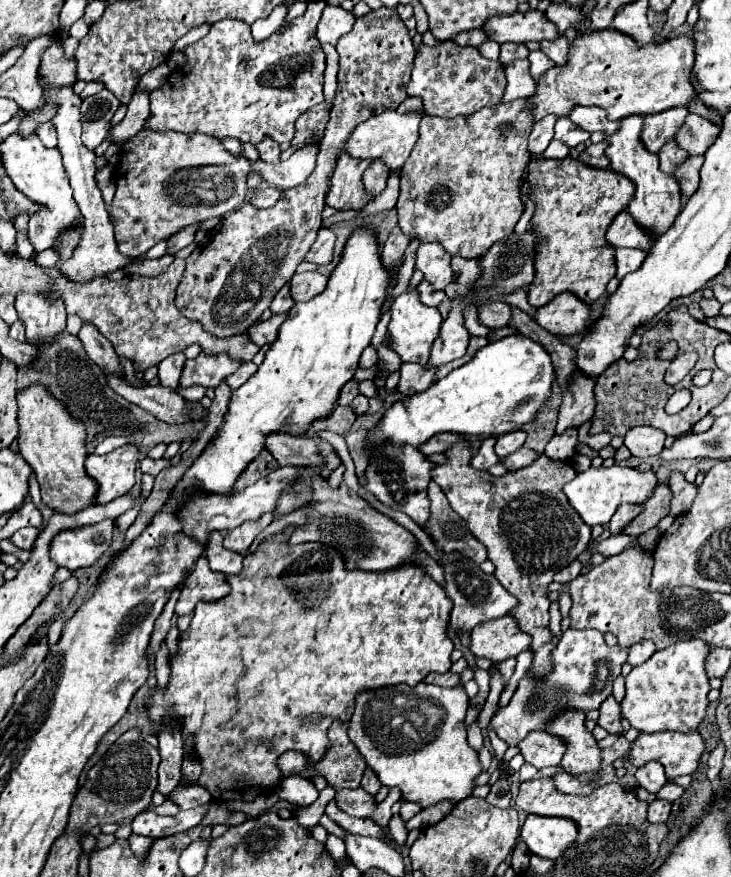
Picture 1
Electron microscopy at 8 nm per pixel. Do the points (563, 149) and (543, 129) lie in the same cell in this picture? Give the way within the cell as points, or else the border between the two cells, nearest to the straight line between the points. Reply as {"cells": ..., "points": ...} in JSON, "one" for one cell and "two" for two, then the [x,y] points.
{"cells":"two","points":[[542,157],[542,155],[546,152],[547,146],[549,146],[549,144],[554,139]]}

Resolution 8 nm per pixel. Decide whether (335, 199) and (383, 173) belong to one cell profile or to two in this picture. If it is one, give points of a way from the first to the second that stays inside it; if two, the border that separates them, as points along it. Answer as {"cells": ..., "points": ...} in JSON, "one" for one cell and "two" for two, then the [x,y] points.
{"cells":"two","points":[[374,159],[374,162],[365,170],[365,173],[363,174],[363,182],[365,188],[371,194],[373,194],[374,197]]}

